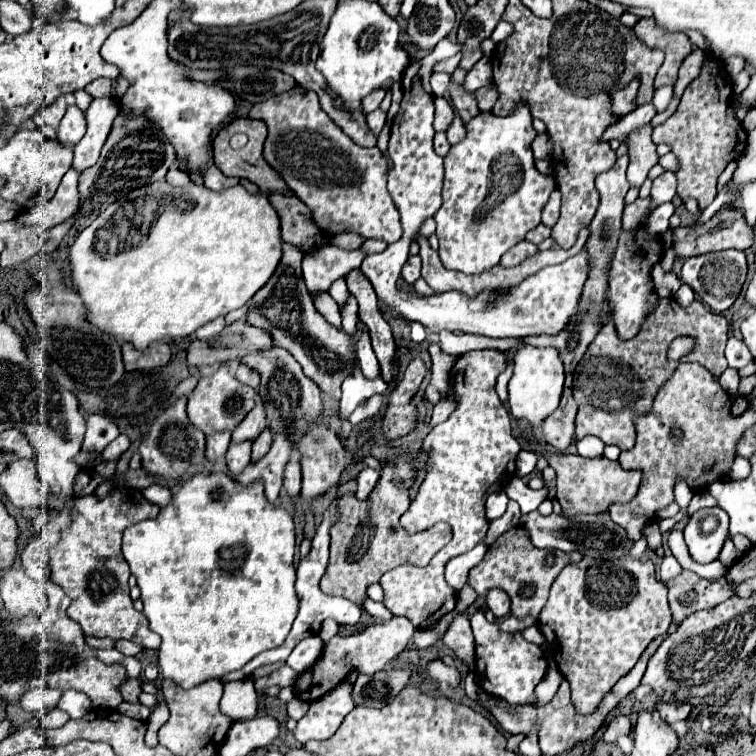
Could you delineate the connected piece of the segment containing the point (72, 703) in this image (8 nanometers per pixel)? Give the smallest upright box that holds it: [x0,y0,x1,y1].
[58,689,92,717]

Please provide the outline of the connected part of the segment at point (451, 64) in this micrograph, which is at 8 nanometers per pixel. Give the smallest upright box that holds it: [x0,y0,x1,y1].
[433,53,462,74]

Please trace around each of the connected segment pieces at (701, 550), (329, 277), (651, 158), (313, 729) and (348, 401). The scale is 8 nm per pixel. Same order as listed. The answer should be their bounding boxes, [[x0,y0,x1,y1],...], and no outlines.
[[684,509,728,563],[302,245,364,299],[624,125,658,188],[292,679,354,743],[340,365,388,435]]

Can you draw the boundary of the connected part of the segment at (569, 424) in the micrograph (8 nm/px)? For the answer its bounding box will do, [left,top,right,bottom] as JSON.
[541,387,578,453]

